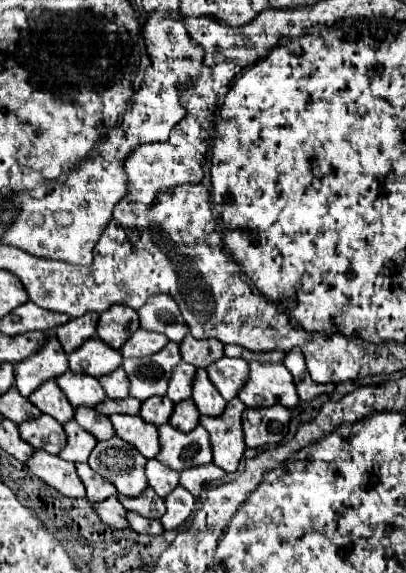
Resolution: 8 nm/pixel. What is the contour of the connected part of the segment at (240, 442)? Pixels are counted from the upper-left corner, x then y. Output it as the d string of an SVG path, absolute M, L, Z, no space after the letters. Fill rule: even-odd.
M236 398L226 404L222 416L210 418L200 416L200 424L210 434L210 444L214 452L214 464L226 472L236 472L240 458L246 450L244 434L242 434L242 412L244 404Z

